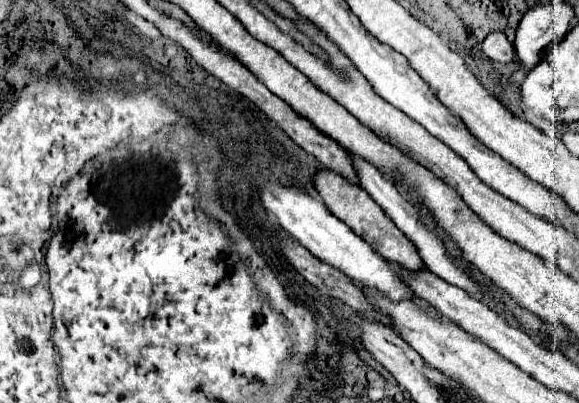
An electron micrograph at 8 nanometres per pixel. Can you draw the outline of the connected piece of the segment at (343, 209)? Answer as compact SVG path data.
M322 169L314 175L314 187L320 193L322 201L326 203L326 207L340 221L344 221L356 235L360 235L366 243L370 243L374 251L380 251L380 255L384 255L384 259L394 261L392 267L396 267L396 263L400 263L404 269L410 269L410 271L424 269L424 263L418 257L414 243L410 239L406 239L406 235L392 223L392 219L388 219L388 215L384 215L384 211L378 207L378 203L372 203L372 197L366 191L362 191L360 185L350 183L344 175L338 175L330 169Z

